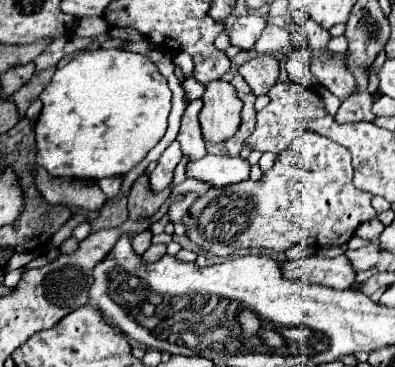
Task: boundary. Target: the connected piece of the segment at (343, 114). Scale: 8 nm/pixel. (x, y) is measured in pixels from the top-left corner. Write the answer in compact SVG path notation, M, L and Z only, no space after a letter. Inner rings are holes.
M352 70L354 78L360 84L360 94L354 94L352 98L346 98L338 110L338 114L334 116L336 122L340 124L352 124L352 122L374 121L376 116L372 113L372 96L366 92L368 86L368 78L364 74L364 70Z

